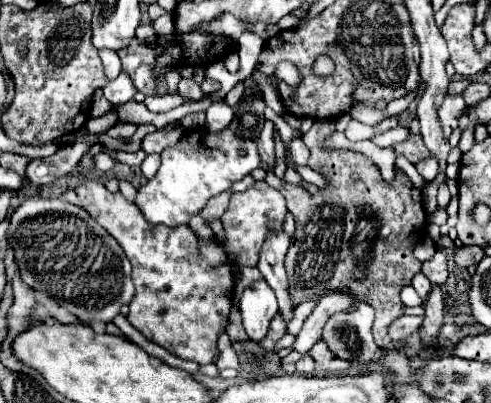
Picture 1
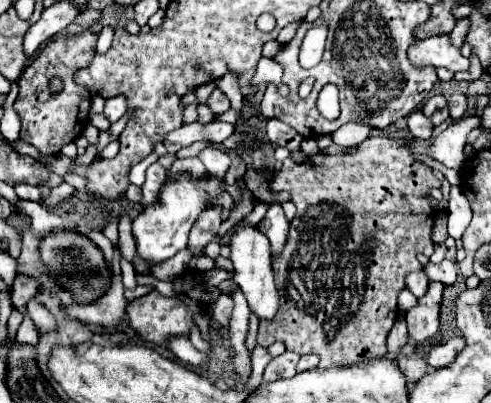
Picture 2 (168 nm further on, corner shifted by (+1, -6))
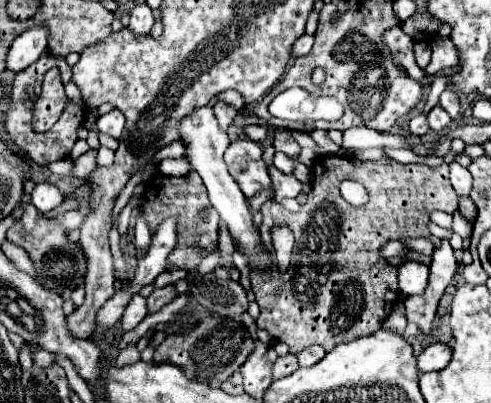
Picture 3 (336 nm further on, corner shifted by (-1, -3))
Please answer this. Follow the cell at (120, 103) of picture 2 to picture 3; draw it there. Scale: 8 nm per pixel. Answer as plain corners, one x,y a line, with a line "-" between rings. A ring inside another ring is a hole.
114,108
114,110
110,110
108,114
100,116
100,118
96,120
96,126
98,126
98,130
104,132
104,134
110,134
110,136
114,136
114,138
120,138
120,134
122,134
122,130
124,130
124,116
122,116
120,110

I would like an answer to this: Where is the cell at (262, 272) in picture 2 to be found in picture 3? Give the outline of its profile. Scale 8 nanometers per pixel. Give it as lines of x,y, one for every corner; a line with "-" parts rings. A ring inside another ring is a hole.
215,95
204,108
200,108
198,112
192,112
190,118
186,116
186,120
182,120
182,124
180,124
180,138
184,140
184,144
188,148
186,156
188,156
190,164
192,164
192,168
200,174
200,178
204,180
204,186
208,188
212,206
216,208
216,212
220,214
220,218
228,226
236,250
248,260
248,264
256,266
262,272
268,272
272,268
270,252
264,248
260,232
258,232
258,228
256,228
256,224
252,220
252,212
248,208
248,200
244,198
240,186
234,182
234,178
228,174
228,168
226,168
226,164
222,160
224,150
230,144
230,138
228,138
226,132
222,132
218,128
218,122
214,118
213,106
217,100
218,95

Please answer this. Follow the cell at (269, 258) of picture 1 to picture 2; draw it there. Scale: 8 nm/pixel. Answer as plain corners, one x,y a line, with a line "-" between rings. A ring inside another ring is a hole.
282,203
270,205
264,219
258,223
258,229
270,239
272,255
280,253
284,249
284,243
286,243
286,237
288,237
288,219
282,211

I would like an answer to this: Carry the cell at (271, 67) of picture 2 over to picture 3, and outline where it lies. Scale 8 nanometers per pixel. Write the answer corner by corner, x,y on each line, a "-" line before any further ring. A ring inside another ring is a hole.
302,34
302,36
296,40
296,44
290,48
290,56
292,56
292,58
306,56
306,54
310,52
312,44
314,44
314,36
310,36
310,34

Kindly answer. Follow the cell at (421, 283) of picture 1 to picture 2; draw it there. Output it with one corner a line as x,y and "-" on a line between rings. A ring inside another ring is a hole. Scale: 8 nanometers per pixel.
416,271
416,273
408,273
406,275
406,289
414,295
414,297
422,297
428,289
428,277
424,275
424,271

